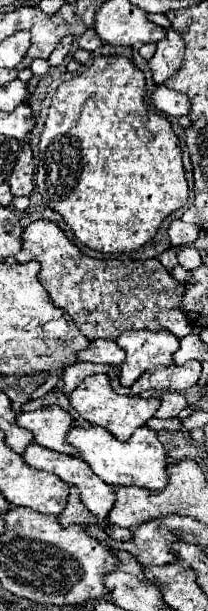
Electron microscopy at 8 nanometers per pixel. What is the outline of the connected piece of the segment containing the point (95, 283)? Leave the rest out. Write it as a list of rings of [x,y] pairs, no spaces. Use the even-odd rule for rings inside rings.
[[[36,220],[32,222],[24,234],[22,234],[22,250],[16,254],[18,262],[30,262],[38,260],[40,262],[40,272],[38,280],[40,284],[48,290],[52,302],[66,310],[70,318],[76,322],[78,330],[88,338],[106,338],[106,340],[116,340],[122,332],[130,330],[170,330],[174,336],[184,338],[186,334],[192,332],[190,320],[186,318],[186,312],[182,310],[182,294],[184,286],[176,282],[170,272],[164,270],[164,266],[158,262],[158,258],[150,260],[118,260],[118,258],[90,258],[82,254],[70,240],[68,236],[50,220]]]

